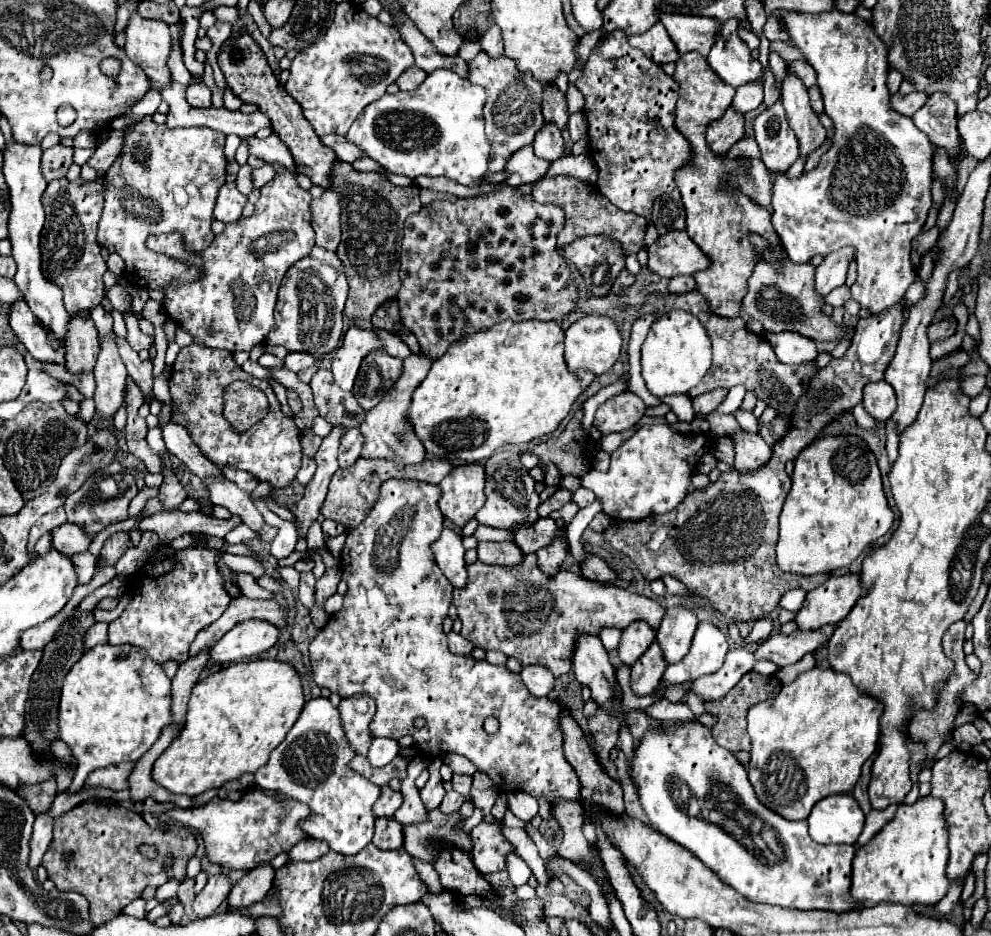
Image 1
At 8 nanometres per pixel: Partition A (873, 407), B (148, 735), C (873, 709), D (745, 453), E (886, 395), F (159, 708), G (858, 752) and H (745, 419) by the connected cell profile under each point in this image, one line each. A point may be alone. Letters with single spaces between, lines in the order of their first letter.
A E
B F
C G
D
H

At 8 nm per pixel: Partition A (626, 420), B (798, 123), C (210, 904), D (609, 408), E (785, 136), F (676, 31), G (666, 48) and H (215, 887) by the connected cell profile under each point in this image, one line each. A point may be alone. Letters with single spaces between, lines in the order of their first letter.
A D
B
C H
E
F
G

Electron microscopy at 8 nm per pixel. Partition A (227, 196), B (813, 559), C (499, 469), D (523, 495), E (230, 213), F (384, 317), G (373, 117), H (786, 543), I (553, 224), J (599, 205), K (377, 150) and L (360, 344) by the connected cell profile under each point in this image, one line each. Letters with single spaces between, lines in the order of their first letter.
A E
B H
C D
F
G K
I
J
L

